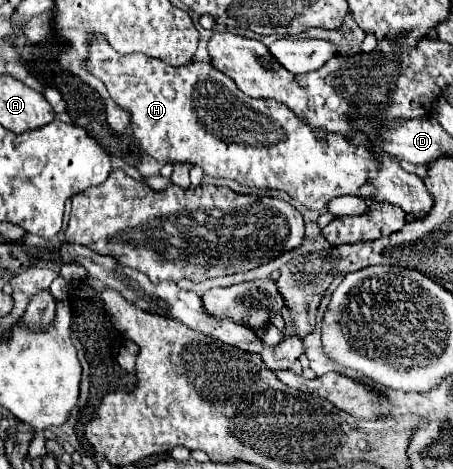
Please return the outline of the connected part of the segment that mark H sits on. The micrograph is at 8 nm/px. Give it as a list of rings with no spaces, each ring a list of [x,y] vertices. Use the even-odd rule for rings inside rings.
[[[97,33],[89,39],[87,53],[89,73],[99,77],[113,101],[131,115],[133,139],[161,163],[199,165],[211,177],[233,179],[247,187],[279,189],[309,209],[323,209],[327,201],[341,195],[389,201],[415,217],[423,217],[433,205],[423,181],[403,171],[397,159],[383,153],[379,165],[371,149],[355,147],[341,135],[317,139],[309,127],[303,131],[303,121],[285,105],[247,97],[211,63],[171,67],[141,53],[121,55]]]

